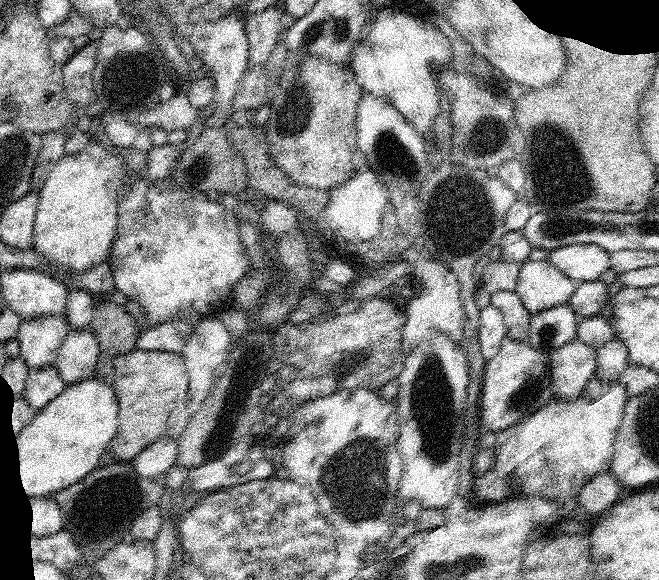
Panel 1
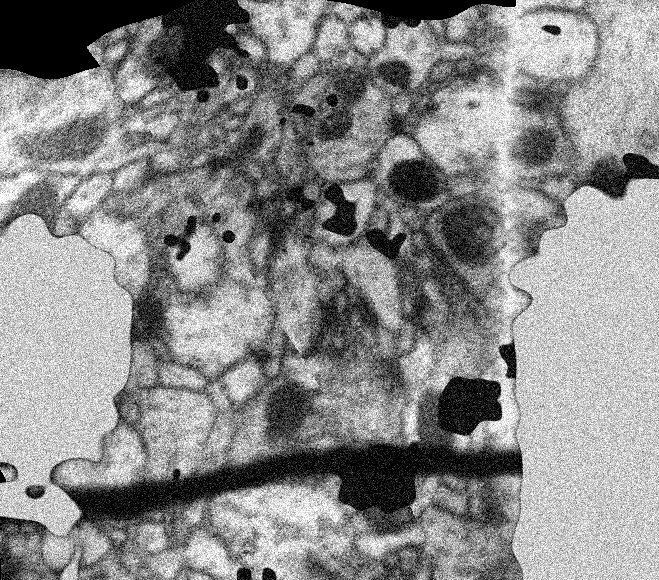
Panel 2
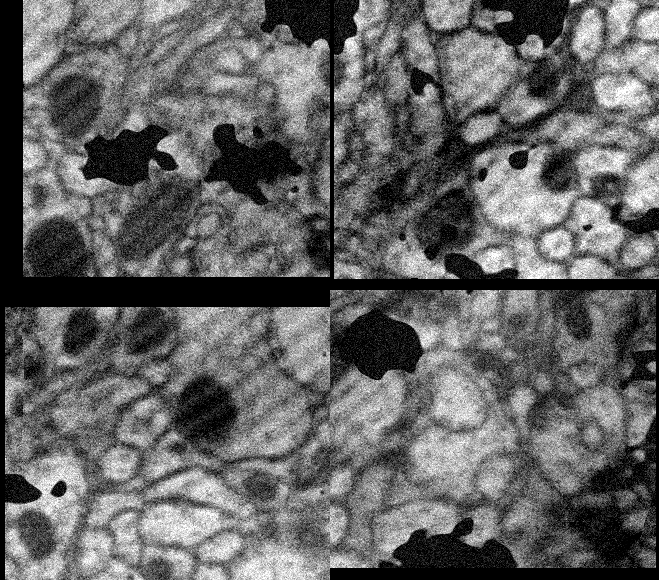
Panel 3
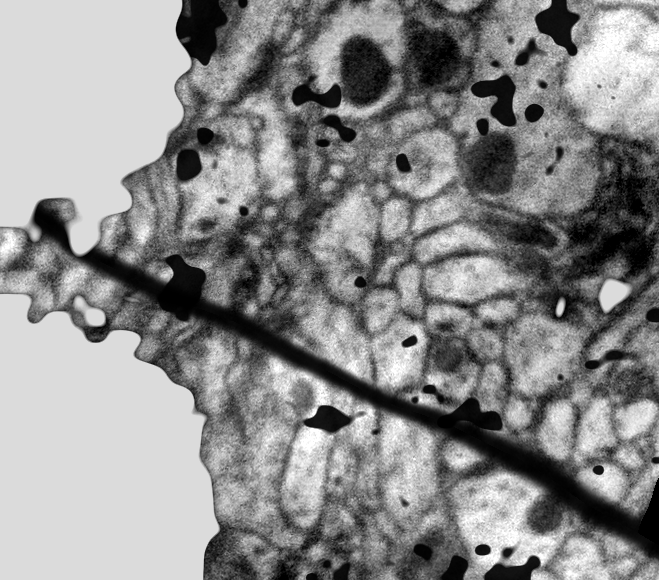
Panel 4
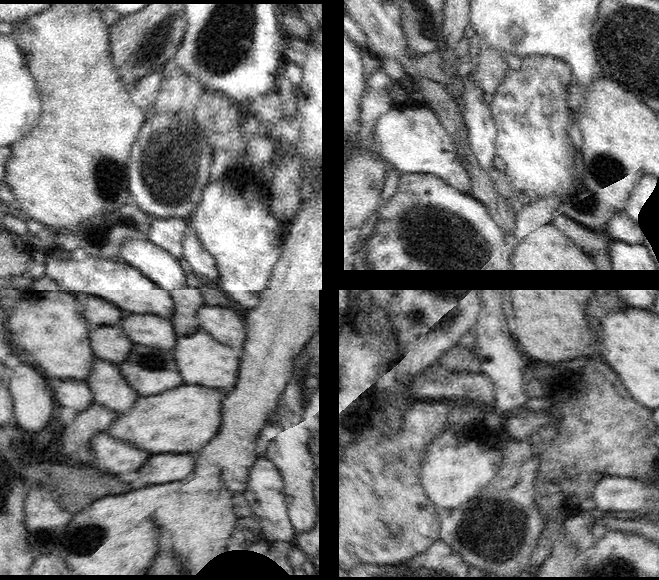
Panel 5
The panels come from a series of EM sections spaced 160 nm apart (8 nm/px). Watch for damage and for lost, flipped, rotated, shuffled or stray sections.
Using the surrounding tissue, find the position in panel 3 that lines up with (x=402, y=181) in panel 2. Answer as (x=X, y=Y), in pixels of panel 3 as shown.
(x=12, y=410)

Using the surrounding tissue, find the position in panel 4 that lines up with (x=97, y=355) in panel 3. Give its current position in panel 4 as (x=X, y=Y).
(x=381, y=96)

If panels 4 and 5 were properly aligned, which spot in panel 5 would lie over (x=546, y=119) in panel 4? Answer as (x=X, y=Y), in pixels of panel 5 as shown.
(x=53, y=133)

